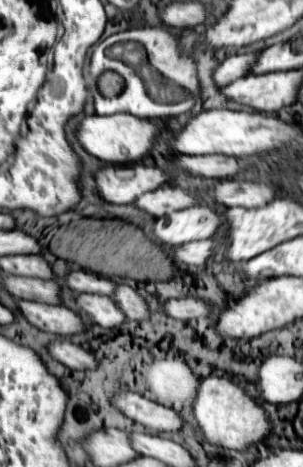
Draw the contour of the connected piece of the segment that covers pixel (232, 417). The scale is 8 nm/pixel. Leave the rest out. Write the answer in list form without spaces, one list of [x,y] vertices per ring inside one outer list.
[[[206,377],[198,387],[192,413],[204,441],[220,449],[246,449],[270,433],[270,421],[260,405],[252,401],[236,383],[222,377]]]

